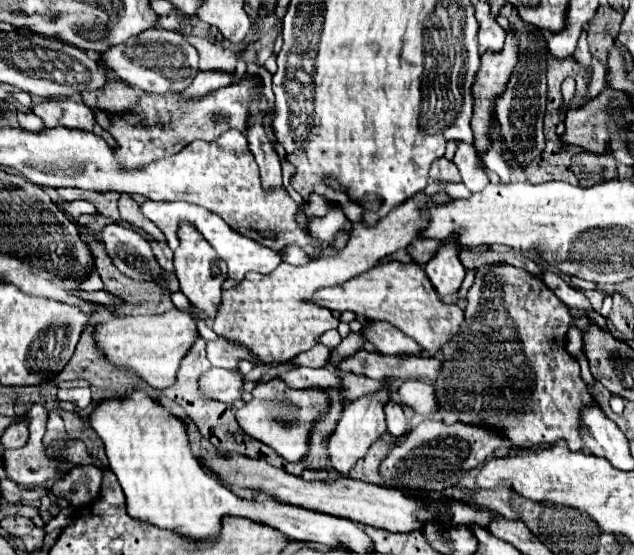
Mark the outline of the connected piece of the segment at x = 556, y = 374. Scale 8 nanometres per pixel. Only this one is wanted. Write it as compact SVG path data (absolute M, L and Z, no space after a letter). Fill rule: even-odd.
M492 265L490 269L492 269L492 273L494 273L494 277L496 277L490 285L496 287L496 289L494 289L494 291L484 291L484 287L486 287L488 283L482 281L480 277L476 277L476 281L474 281L474 285L472 285L472 291L468 291L468 297L466 297L468 303L466 303L466 309L464 309L464 311L466 311L468 319L466 319L466 323L462 325L460 333L452 339L452 343L448 343L448 345L442 349L442 363L444 363L444 365L442 365L442 373L440 373L438 381L436 381L436 397L438 397L438 405L440 405L442 419L444 419L446 423L462 421L462 423L474 423L474 425L490 425L490 427L496 427L496 429L500 429L500 431L510 439L510 443L512 443L514 447L530 447L530 445L540 445L540 443L556 443L556 441L560 441L560 439L564 439L564 441L568 441L568 447L570 447L572 451L580 451L584 445L582 445L582 439L580 439L580 435L578 435L578 427L580 427L578 413L580 413L580 407L582 407L582 405L588 405L588 403L592 401L592 395L590 395L586 383L584 383L582 377L580 377L580 365L578 365L578 361L566 351L566 335L568 335L568 331L570 331L572 327L576 327L578 331L586 333L592 323L590 323L588 317L572 317L568 305L566 305L564 301L560 301L560 299L554 295L554 291L544 285L542 279L530 275L528 271L516 269L516 267L512 267L512 265ZM496 409L514 411L514 417L480 417L482 413L496 411Z

